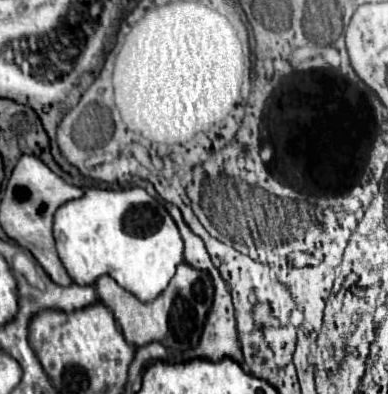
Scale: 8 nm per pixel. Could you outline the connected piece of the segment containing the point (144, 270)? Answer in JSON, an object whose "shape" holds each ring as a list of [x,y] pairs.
{"shape":[[[131,187],[131,189],[87,189],[85,197],[77,201],[69,201],[69,205],[63,205],[57,211],[53,235],[57,241],[57,253],[61,257],[61,263],[65,265],[69,277],[77,285],[93,285],[101,275],[113,277],[123,289],[133,293],[141,303],[155,301],[169,281],[175,275],[175,269],[179,263],[183,263],[183,239],[179,235],[179,229],[173,221],[173,217],[167,213],[167,209],[153,199],[145,189]]]}

